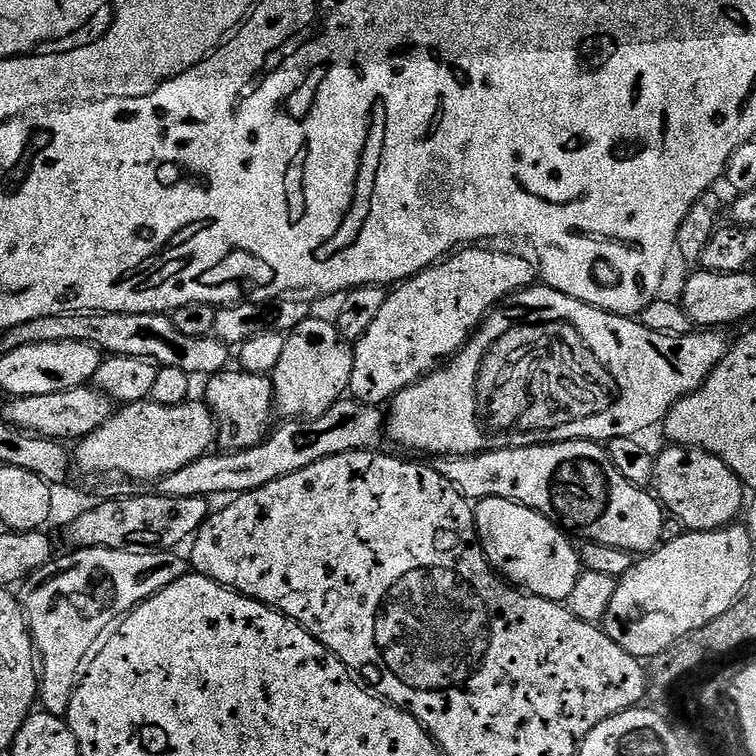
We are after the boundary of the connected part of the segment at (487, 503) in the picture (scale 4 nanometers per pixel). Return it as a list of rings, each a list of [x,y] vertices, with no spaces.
[[[497,496],[478,500],[474,511],[476,534],[484,548],[484,557],[503,579],[533,596],[567,602],[582,573],[580,554],[577,545],[571,544],[569,533],[516,500]]]

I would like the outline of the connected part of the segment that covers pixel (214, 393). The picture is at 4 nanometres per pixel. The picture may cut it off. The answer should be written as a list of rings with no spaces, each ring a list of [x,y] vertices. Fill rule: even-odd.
[[[225,370],[207,377],[206,403],[216,418],[216,434],[221,449],[240,452],[243,448],[258,446],[265,439],[264,427],[274,413],[274,393],[268,376],[259,376],[243,370]]]

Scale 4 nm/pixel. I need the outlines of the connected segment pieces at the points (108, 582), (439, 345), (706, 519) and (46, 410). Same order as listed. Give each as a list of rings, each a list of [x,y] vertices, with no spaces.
[[[81,548],[71,554],[73,556],[61,558],[57,576],[40,584],[41,577],[33,574],[23,581],[18,592],[36,645],[40,667],[39,703],[43,711],[63,718],[68,715],[78,673],[101,637],[143,600],[149,600],[186,574],[185,557],[183,560],[172,550]]]
[[[461,247],[443,262],[432,264],[389,291],[386,306],[382,306],[378,318],[370,322],[370,330],[355,341],[354,370],[348,383],[351,399],[362,404],[387,405],[402,389],[418,383],[423,376],[428,376],[441,364],[451,360],[496,305],[537,283],[538,272],[531,259],[523,260],[512,252],[491,252],[488,248],[491,247]]]
[[[668,446],[661,456],[655,457],[656,474],[654,477],[654,492],[661,504],[673,517],[684,525],[685,529],[694,532],[713,532],[719,528],[727,528],[737,519],[736,516],[745,511],[746,489],[722,458],[703,452],[701,448],[685,448],[683,446]]]
[[[95,387],[75,388],[62,394],[38,394],[37,396],[17,396],[7,401],[3,423],[21,428],[23,432],[44,436],[47,440],[79,442],[98,430],[111,418],[114,401]]]

